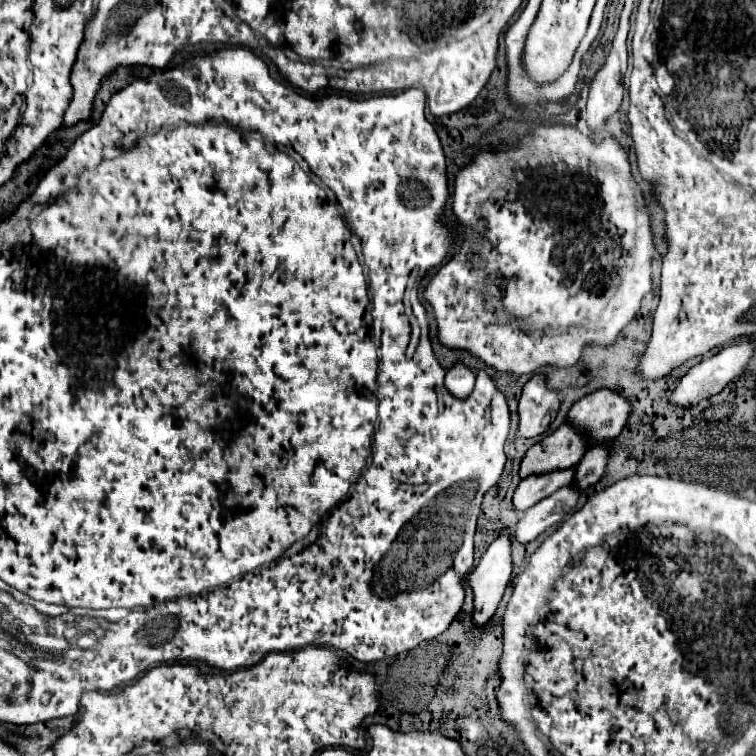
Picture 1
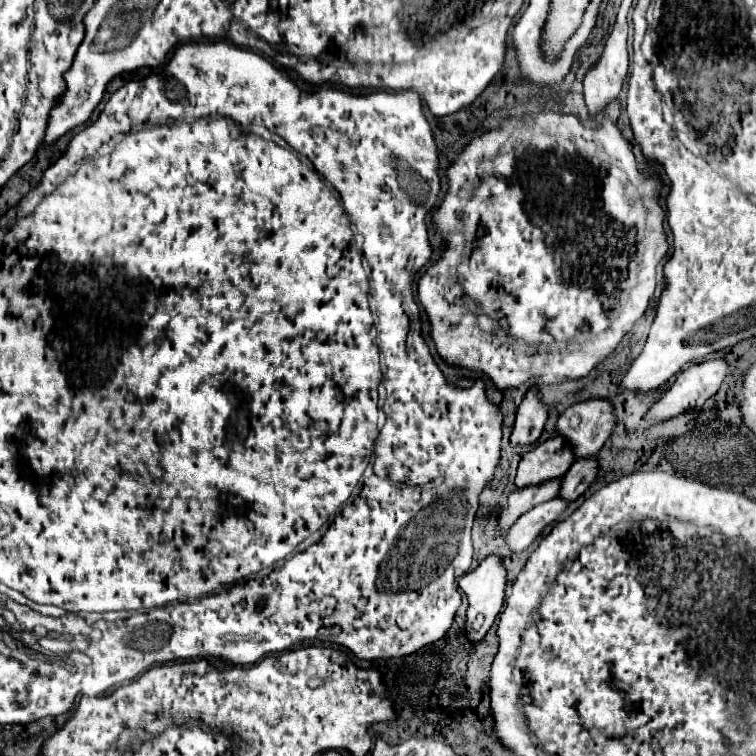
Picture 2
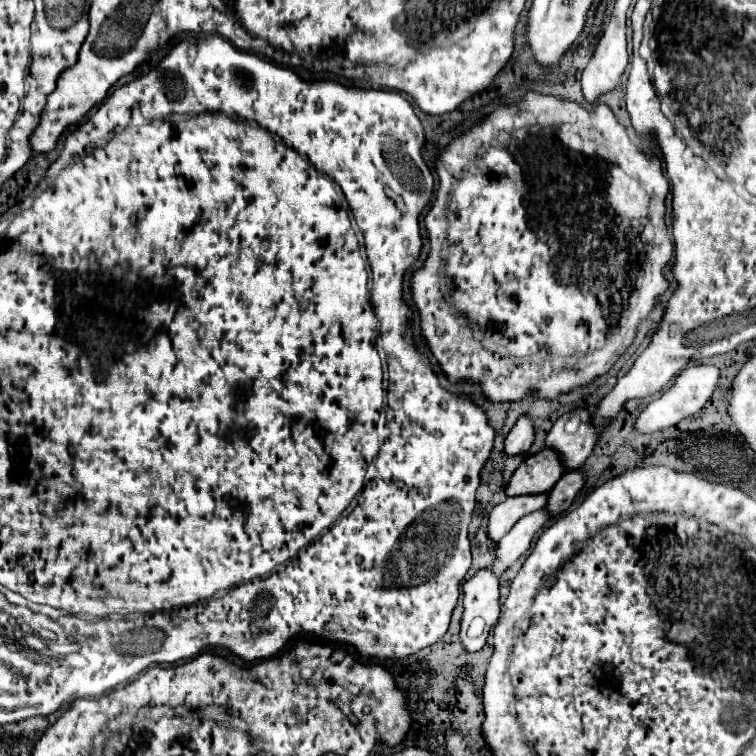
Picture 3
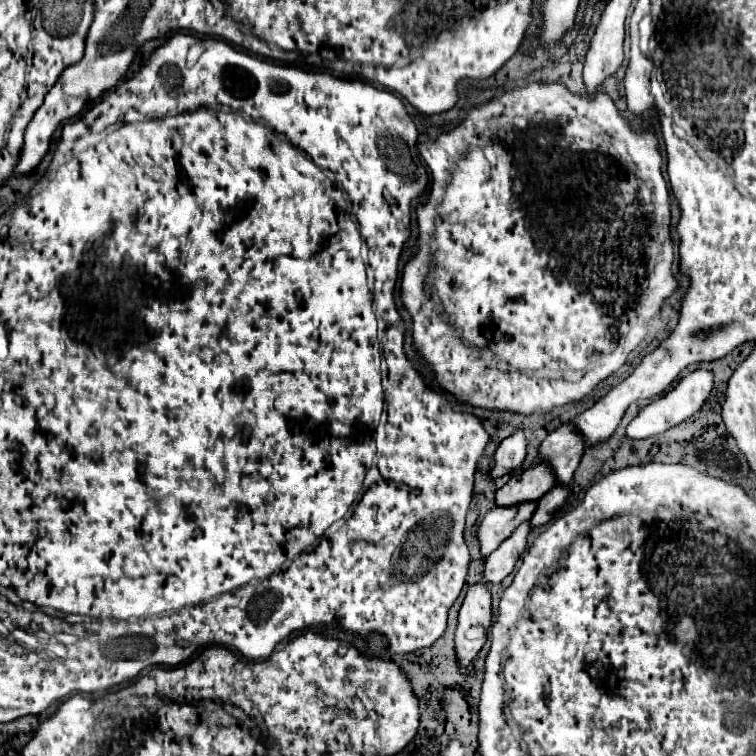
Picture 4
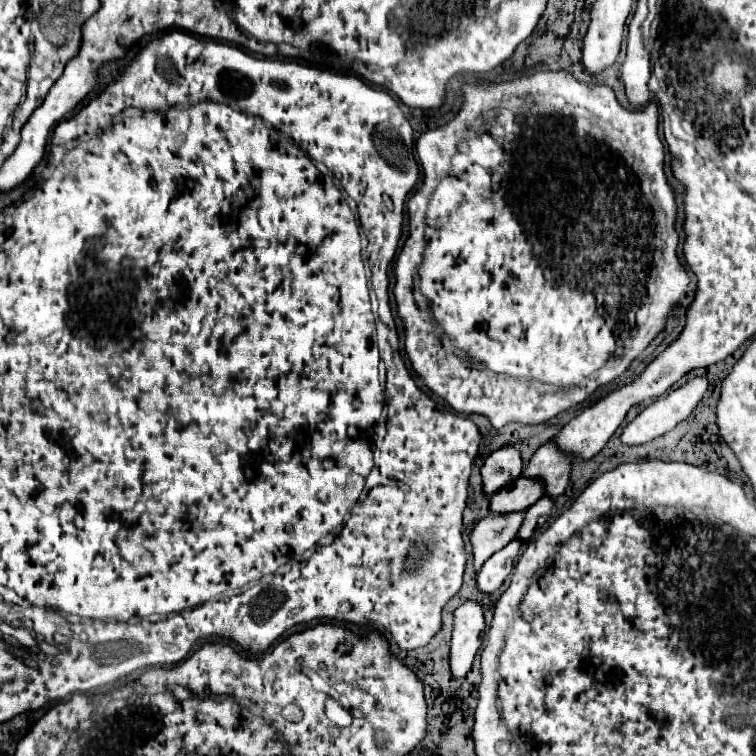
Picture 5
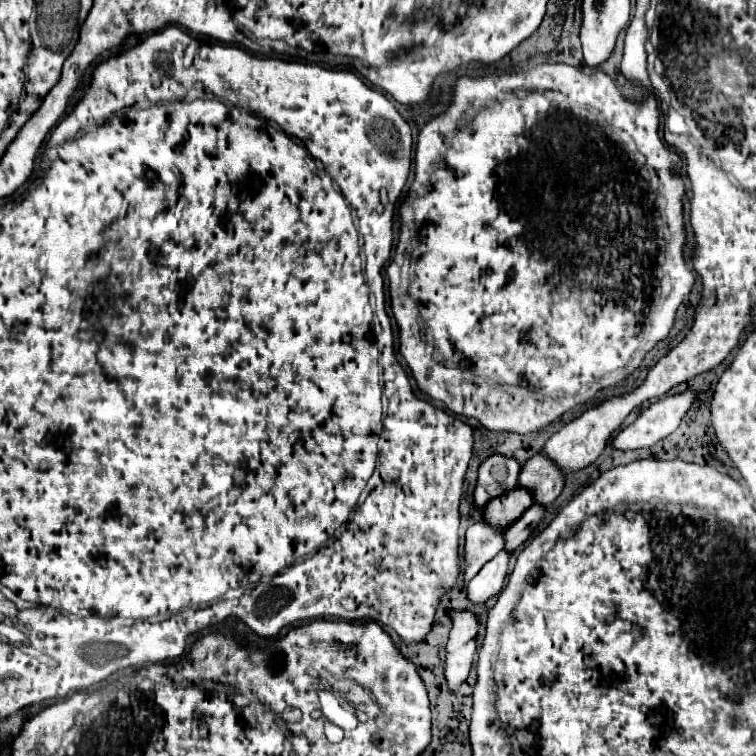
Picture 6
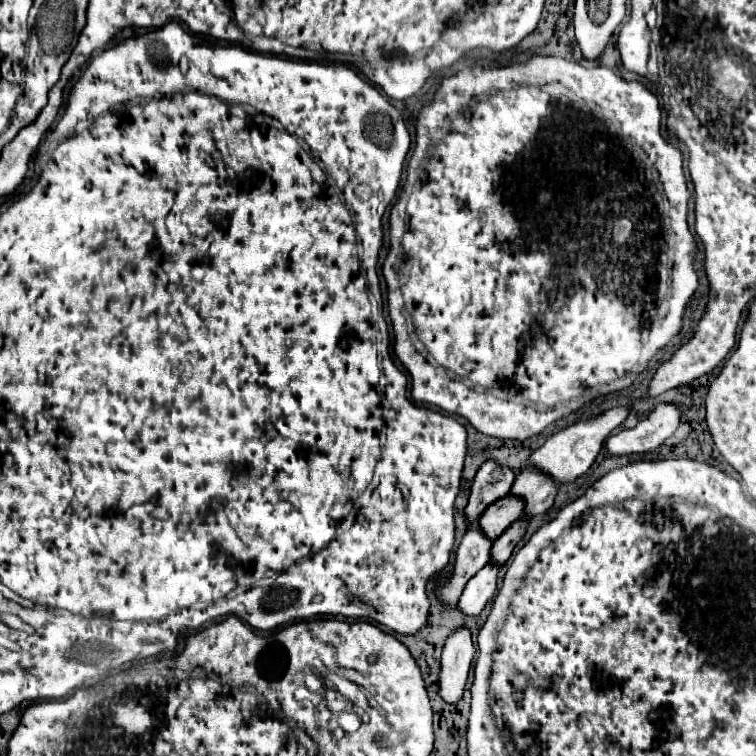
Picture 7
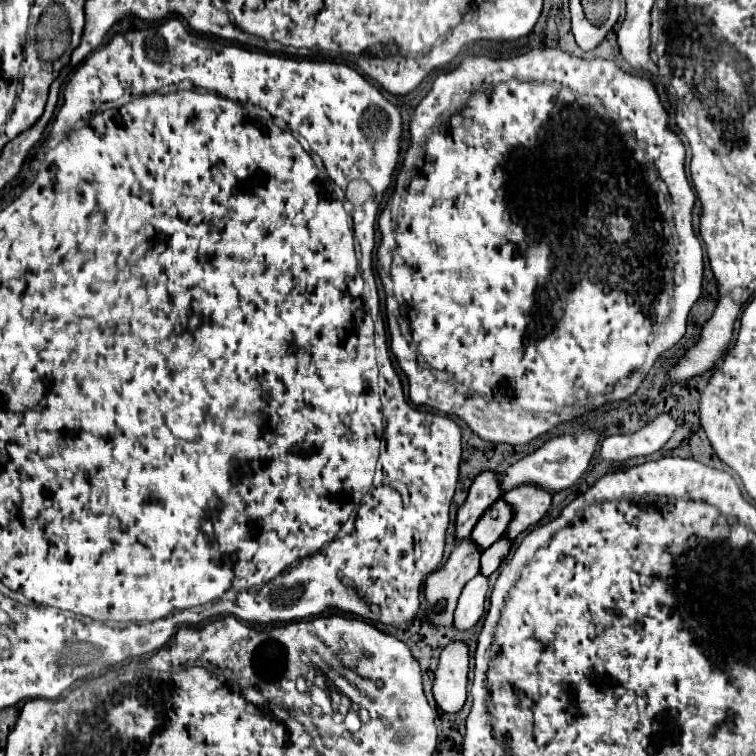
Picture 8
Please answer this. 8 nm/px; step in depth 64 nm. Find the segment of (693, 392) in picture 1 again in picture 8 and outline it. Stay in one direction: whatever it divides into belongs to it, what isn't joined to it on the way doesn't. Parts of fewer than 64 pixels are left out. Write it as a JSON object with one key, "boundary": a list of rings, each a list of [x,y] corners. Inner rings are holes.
{"boundary":[[[662,414],[634,434],[604,438],[598,456],[606,462],[626,462],[628,458],[654,454],[668,442],[674,430],[676,422],[668,414]]]}

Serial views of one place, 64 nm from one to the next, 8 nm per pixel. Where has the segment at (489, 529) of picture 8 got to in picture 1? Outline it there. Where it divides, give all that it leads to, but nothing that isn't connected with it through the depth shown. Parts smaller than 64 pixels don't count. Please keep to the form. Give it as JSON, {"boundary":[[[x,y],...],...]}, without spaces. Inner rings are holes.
{"boundary":[[[562,424],[552,436],[546,436],[526,452],[520,464],[520,478],[572,468],[584,456],[586,446],[588,442],[582,432]]]}

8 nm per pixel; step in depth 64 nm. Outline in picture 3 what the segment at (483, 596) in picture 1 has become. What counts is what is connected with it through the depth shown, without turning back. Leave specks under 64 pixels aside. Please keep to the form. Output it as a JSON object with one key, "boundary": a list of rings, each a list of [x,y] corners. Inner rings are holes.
{"boundary":[[[480,570],[472,580],[464,582],[464,614],[460,622],[460,642],[466,652],[478,652],[488,638],[488,630],[500,614],[498,576]]]}

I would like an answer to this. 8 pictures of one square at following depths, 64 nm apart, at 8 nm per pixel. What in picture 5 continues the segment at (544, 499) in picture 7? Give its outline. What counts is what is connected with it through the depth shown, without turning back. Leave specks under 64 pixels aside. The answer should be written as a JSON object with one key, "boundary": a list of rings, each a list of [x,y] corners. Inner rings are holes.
{"boundary":[[[554,442],[540,446],[530,458],[528,466],[522,470],[522,476],[540,480],[544,484],[544,494],[550,498],[560,496],[570,480],[572,460],[556,448]]]}

